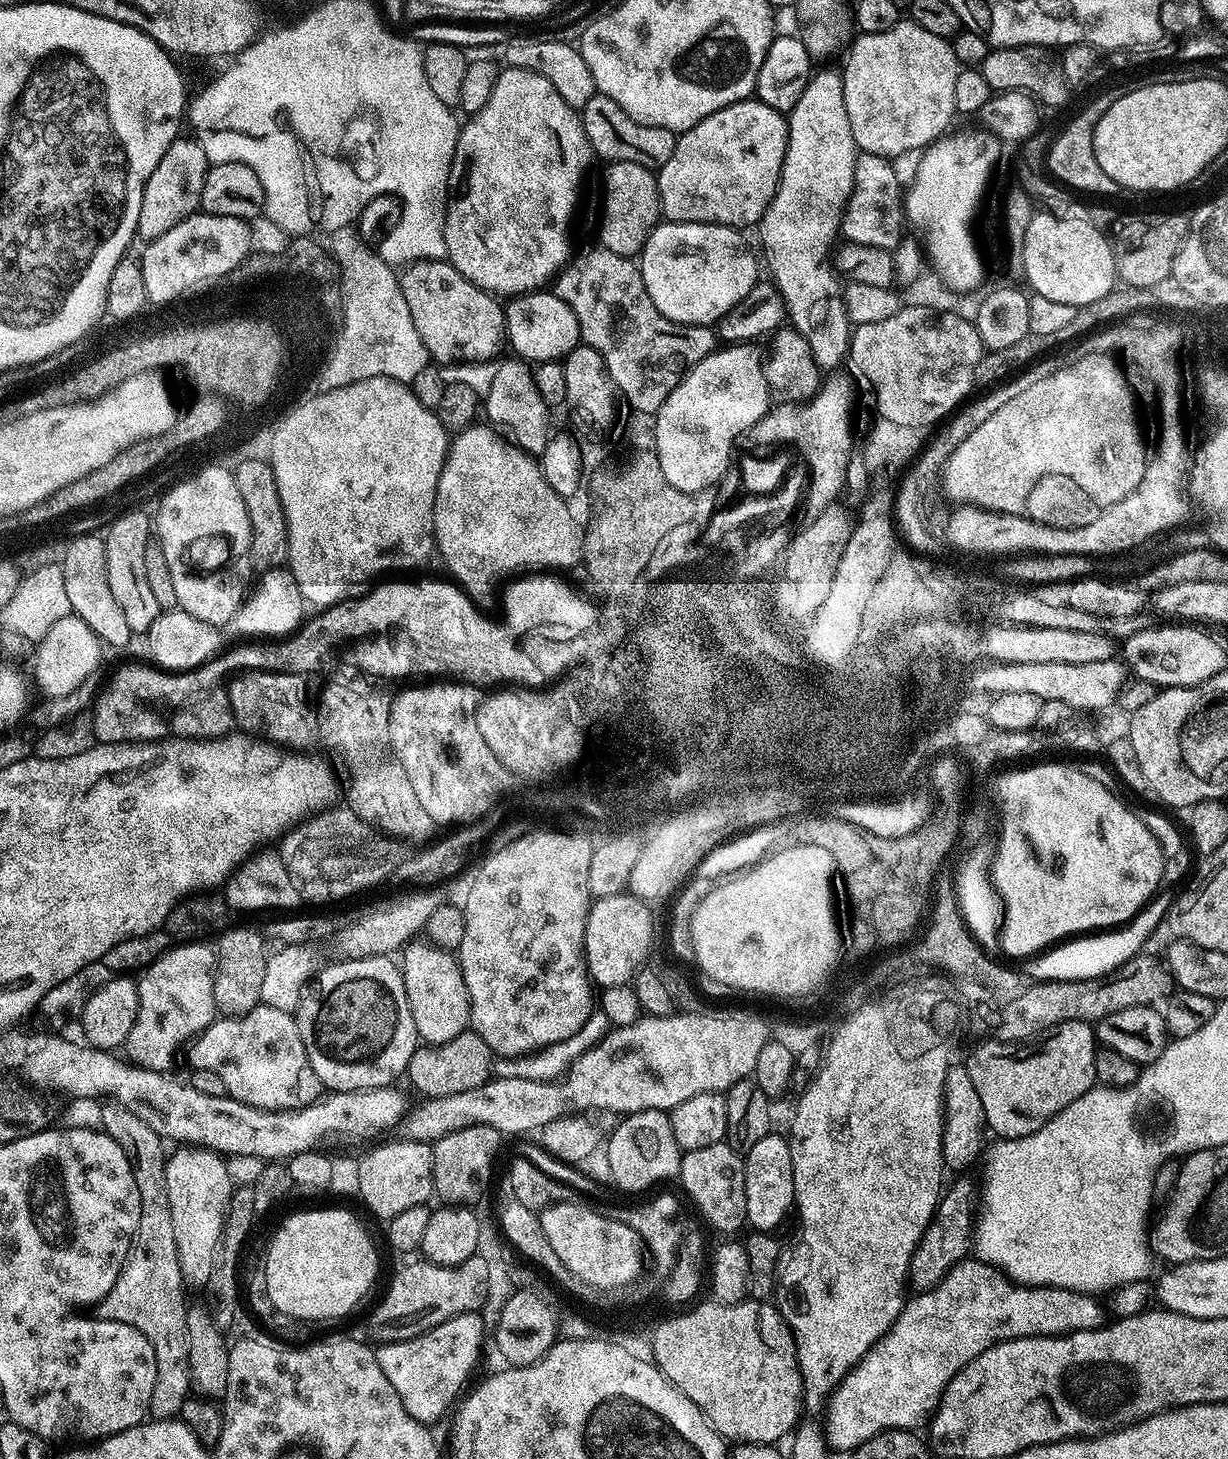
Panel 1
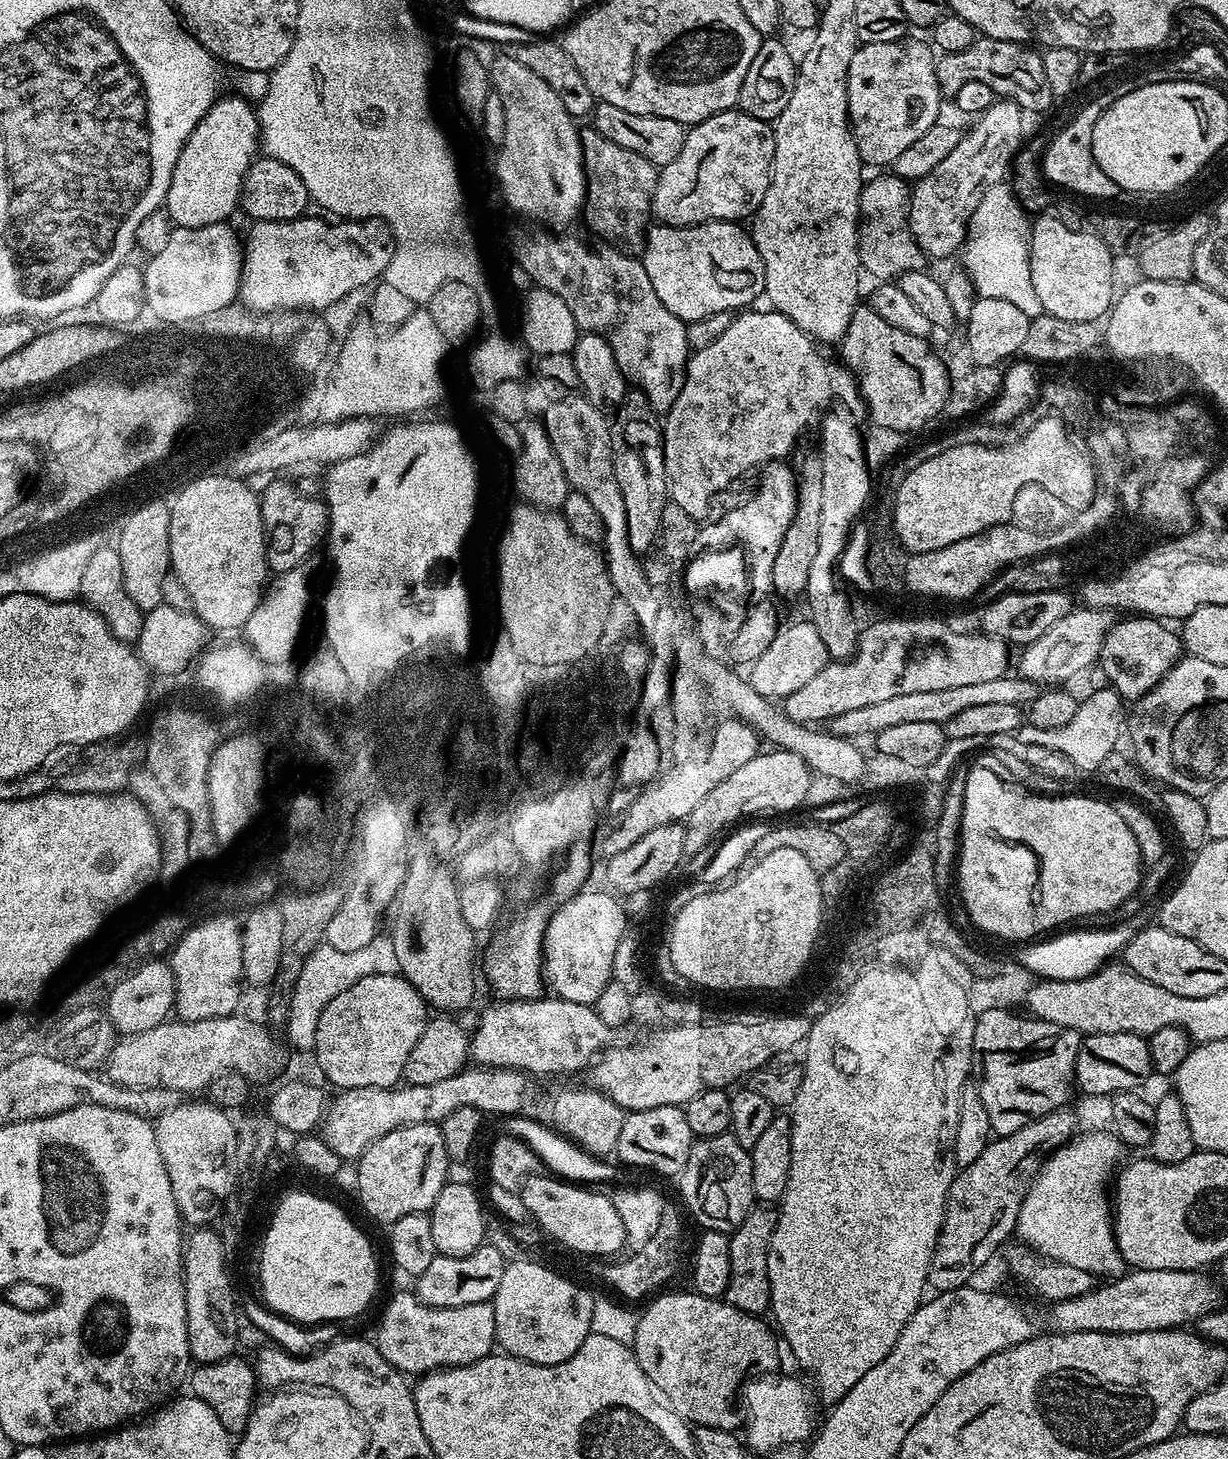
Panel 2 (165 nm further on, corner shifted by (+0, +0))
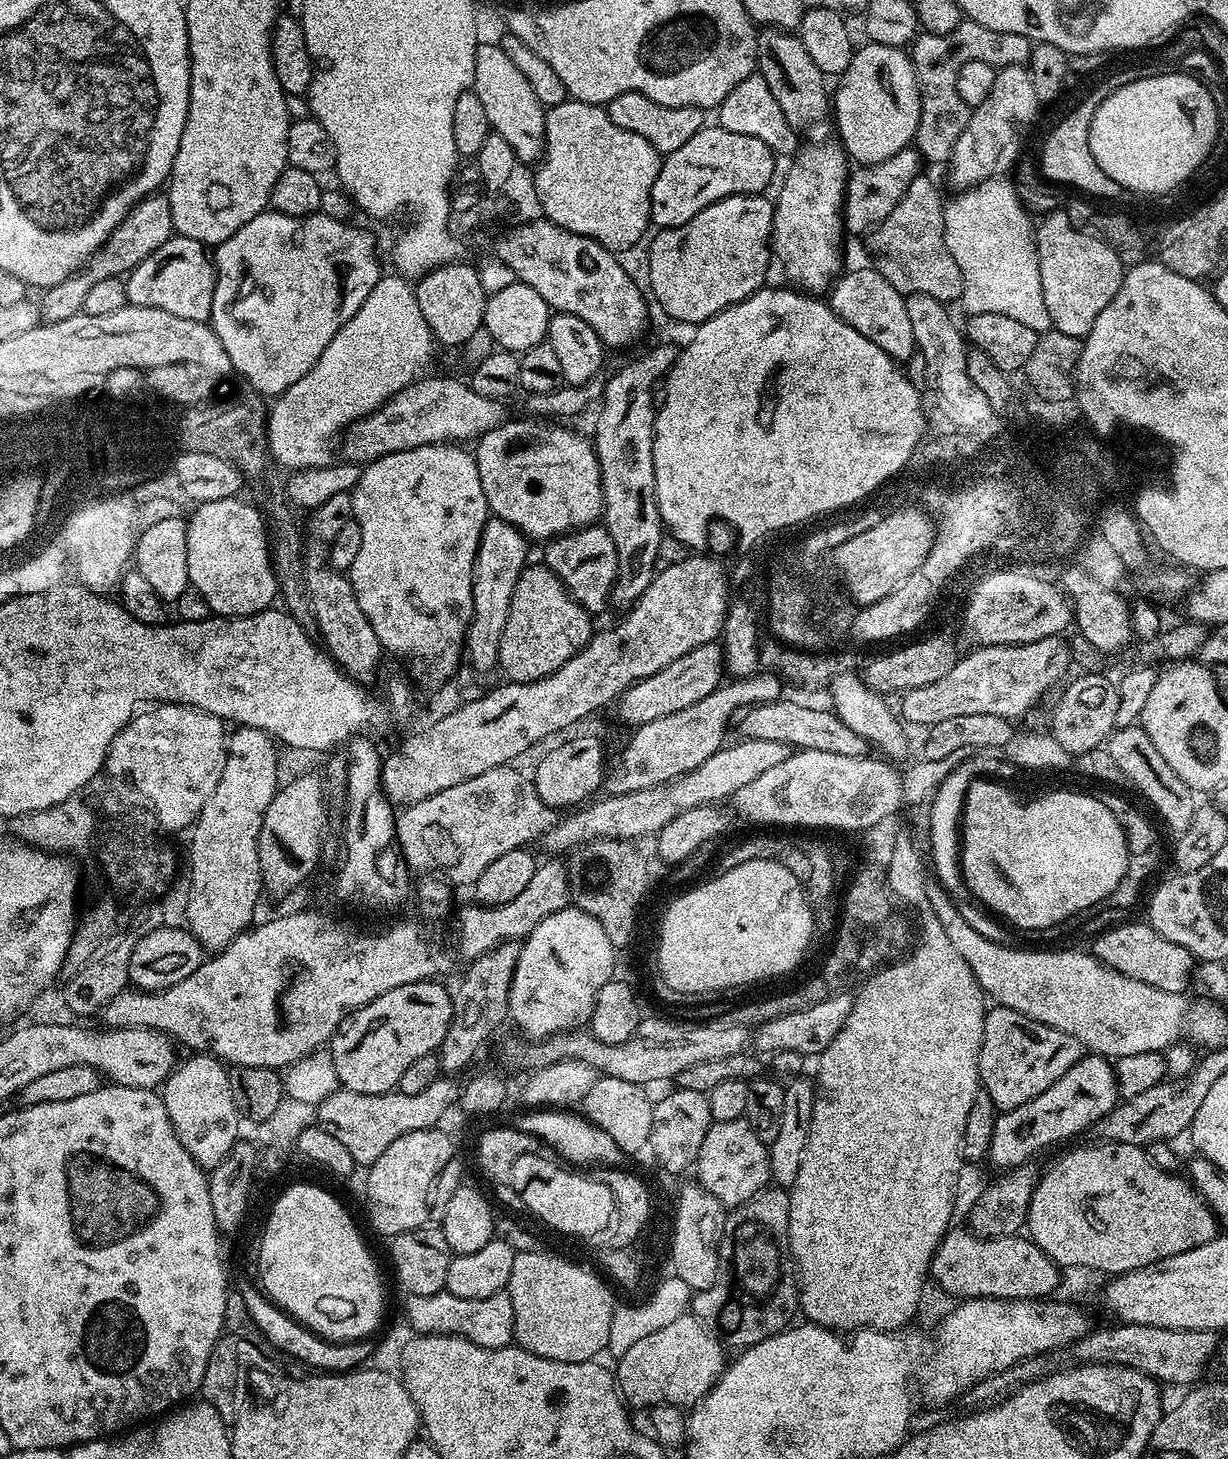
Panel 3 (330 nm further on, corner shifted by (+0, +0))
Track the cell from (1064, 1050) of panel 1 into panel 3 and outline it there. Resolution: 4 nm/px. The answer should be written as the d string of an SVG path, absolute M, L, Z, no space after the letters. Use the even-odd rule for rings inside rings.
M992 1006L984 1013L984 1033L980 1047L980 1083L983 1091L990 1094L998 1110L1017 1108L1042 1094L1074 1062L1086 1055L1086 1050L1070 1034L1054 1030L1042 1022L1034 1022L1018 1010Z

